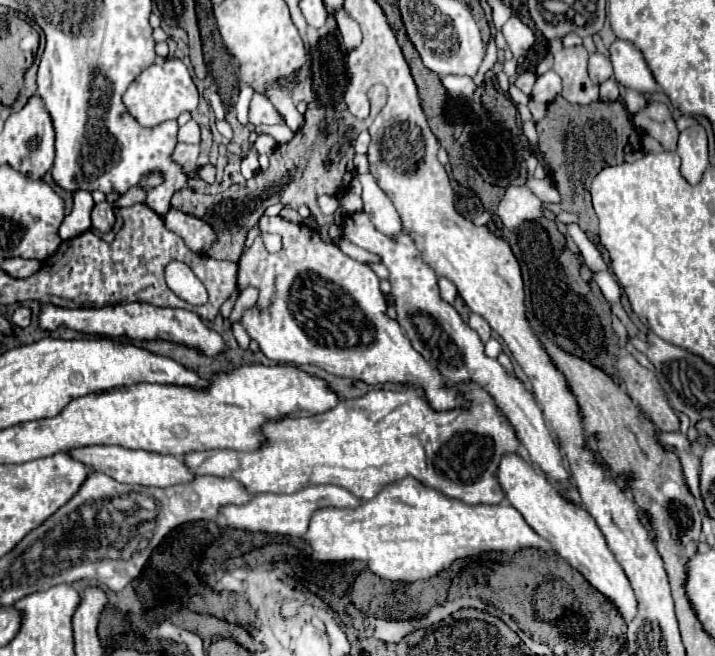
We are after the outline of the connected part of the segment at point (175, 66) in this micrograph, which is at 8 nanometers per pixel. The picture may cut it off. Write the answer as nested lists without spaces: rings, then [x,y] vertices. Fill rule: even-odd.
[[[166,58],[162,64],[146,68],[126,90],[126,108],[142,126],[158,126],[164,120],[178,118],[184,110],[192,112],[198,106],[198,90],[186,64],[178,58]]]

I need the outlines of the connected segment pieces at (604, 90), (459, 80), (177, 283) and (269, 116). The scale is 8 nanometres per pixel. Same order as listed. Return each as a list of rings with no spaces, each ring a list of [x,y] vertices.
[[[608,78],[600,84],[600,100],[602,102],[616,102],[618,100],[618,82],[614,78]]]
[[[446,76],[442,78],[442,84],[452,96],[462,96],[462,98],[472,96],[474,86],[476,86],[470,76]]]
[[[174,260],[166,266],[166,284],[176,296],[186,300],[188,304],[206,304],[208,302],[204,284],[182,262]]]
[[[254,94],[250,104],[250,124],[284,124],[284,118],[264,94]]]

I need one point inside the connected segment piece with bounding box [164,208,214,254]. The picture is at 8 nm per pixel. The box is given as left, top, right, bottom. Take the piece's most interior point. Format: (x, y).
(197, 235)

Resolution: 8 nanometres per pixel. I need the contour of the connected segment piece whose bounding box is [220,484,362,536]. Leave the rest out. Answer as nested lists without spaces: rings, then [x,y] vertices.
[[[320,484],[320,486],[308,486],[294,494],[256,494],[246,504],[228,504],[220,508],[220,516],[228,528],[238,530],[250,530],[250,532],[266,532],[266,534],[280,534],[280,536],[304,536],[310,516],[324,506],[336,506],[336,508],[354,508],[362,500],[358,500],[352,492],[348,492],[342,486],[334,484]]]

